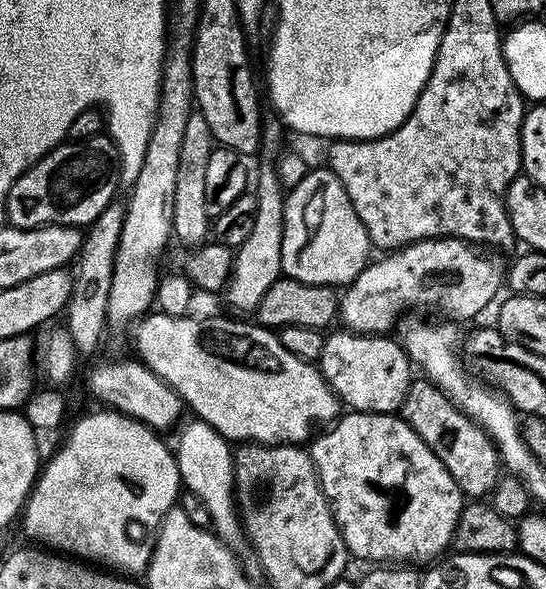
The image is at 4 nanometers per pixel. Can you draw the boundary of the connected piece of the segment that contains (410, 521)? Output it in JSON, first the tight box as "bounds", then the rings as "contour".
{"bounds":[309,410,465,566],"contour":[[[354,410],[346,414],[348,416],[340,415],[330,425],[327,431],[331,432],[316,435],[310,441],[309,451],[315,471],[325,478],[323,492],[348,553],[354,559],[356,556],[359,560],[375,560],[371,562],[406,562],[411,566],[438,561],[452,547],[455,527],[465,503],[463,492],[457,482],[453,482],[453,474],[445,470],[425,442],[411,434],[403,436],[405,424],[398,415]]]}

